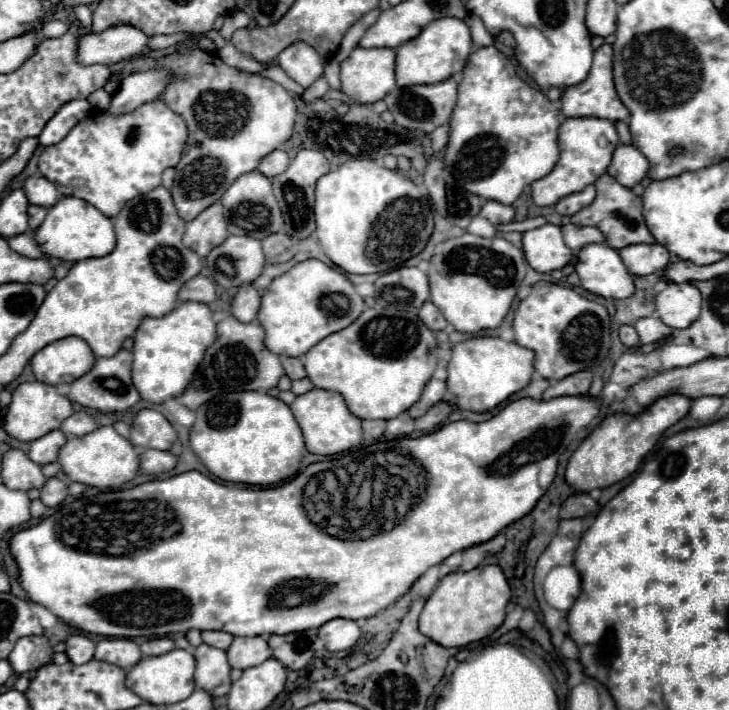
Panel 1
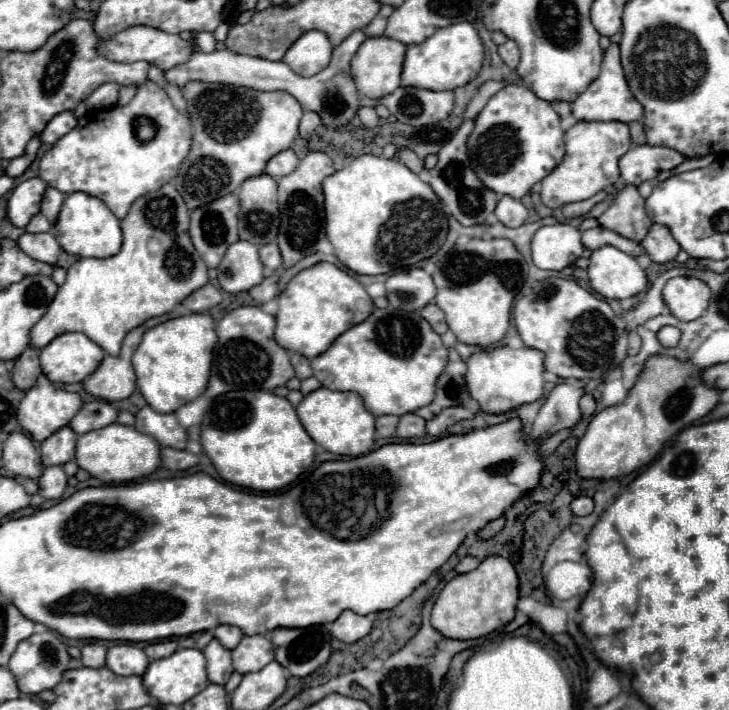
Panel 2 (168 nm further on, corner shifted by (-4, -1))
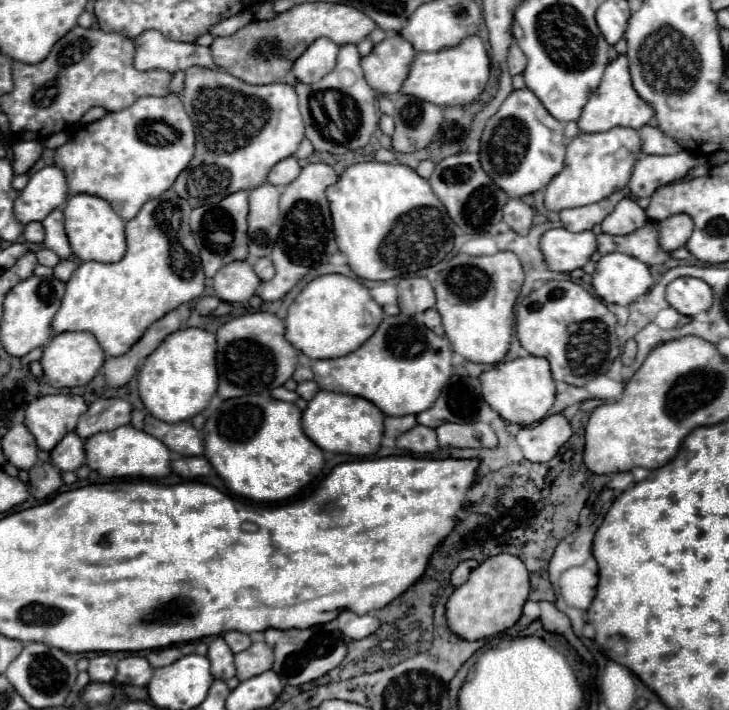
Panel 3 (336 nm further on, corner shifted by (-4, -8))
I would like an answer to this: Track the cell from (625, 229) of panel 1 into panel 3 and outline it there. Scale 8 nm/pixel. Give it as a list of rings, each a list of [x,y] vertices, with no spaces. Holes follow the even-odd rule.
[[[623,199],[617,203],[615,211],[605,217],[601,227],[603,227],[603,233],[609,233],[609,235],[627,235],[643,227],[645,221],[647,221],[647,215],[635,201]]]

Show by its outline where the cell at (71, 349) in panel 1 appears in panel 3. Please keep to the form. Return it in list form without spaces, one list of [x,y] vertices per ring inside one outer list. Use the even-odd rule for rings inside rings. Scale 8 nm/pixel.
[[[87,331],[55,335],[49,341],[49,345],[43,349],[43,357],[41,357],[45,379],[53,387],[77,387],[77,385],[89,383],[101,369],[103,361],[105,361],[103,349],[99,347],[97,339]]]

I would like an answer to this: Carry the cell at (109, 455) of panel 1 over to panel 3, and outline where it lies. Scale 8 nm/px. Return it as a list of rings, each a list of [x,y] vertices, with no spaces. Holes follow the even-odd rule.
[[[123,425],[109,433],[93,435],[85,441],[87,465],[107,479],[119,477],[147,477],[147,479],[163,479],[171,473],[171,451],[153,435],[139,431],[131,425]]]

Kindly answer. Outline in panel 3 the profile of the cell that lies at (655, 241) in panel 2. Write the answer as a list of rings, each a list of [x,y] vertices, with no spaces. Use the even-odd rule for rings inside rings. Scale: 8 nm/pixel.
[[[677,213],[677,215],[671,215],[669,219],[661,221],[659,229],[661,229],[659,243],[665,251],[671,253],[671,251],[683,247],[687,243],[687,239],[691,237],[693,219],[687,213]]]

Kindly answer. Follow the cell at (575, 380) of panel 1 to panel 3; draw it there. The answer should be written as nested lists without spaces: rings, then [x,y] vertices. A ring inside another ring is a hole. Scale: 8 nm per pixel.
[[[559,413],[543,419],[535,427],[523,427],[517,433],[517,445],[521,447],[525,459],[547,461],[555,457],[555,451],[571,437],[569,421]]]

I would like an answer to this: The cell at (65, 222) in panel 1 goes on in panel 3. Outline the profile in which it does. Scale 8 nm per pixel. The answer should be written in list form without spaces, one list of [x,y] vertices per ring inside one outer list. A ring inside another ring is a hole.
[[[79,193],[67,199],[63,213],[65,213],[65,231],[77,259],[101,263],[121,261],[121,257],[125,255],[125,221],[113,211],[113,207],[105,199],[97,195]]]

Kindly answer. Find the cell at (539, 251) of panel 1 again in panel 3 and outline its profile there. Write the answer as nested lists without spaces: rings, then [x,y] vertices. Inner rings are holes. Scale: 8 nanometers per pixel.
[[[549,229],[541,239],[541,251],[551,271],[571,273],[583,267],[597,251],[597,239],[593,231],[571,233],[567,229]]]

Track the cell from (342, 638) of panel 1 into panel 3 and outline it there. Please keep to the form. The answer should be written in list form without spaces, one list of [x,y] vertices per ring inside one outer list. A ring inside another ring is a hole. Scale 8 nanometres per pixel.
[[[341,611],[339,617],[335,619],[339,631],[343,631],[343,635],[347,639],[363,639],[371,633],[375,633],[381,625],[381,621],[373,615],[357,615],[353,611]]]

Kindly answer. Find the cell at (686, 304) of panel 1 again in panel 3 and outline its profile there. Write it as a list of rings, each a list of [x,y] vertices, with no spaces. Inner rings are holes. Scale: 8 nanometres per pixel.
[[[679,277],[667,285],[665,299],[679,313],[695,317],[701,311],[707,311],[713,303],[711,287],[695,277]]]

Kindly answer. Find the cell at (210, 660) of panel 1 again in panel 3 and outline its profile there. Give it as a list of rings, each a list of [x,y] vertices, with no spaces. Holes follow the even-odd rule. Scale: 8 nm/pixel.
[[[215,637],[209,643],[209,653],[207,653],[209,661],[211,661],[211,673],[215,675],[215,679],[231,679],[235,675],[235,663],[233,663],[233,651],[229,649],[229,645],[225,643],[223,637]]]

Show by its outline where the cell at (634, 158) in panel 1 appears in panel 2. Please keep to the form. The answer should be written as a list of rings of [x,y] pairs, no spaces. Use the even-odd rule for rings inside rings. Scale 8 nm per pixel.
[[[633,146],[621,160],[619,172],[621,180],[627,184],[639,186],[645,180],[653,180],[661,170],[671,170],[679,166],[685,158],[671,150],[659,146]]]

